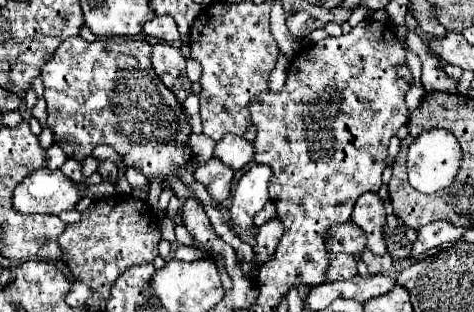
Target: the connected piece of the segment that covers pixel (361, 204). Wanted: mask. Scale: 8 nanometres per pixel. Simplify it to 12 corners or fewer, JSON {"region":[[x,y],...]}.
{"region":[[363,193],[351,221],[367,233],[367,249],[385,255],[383,201]]}

